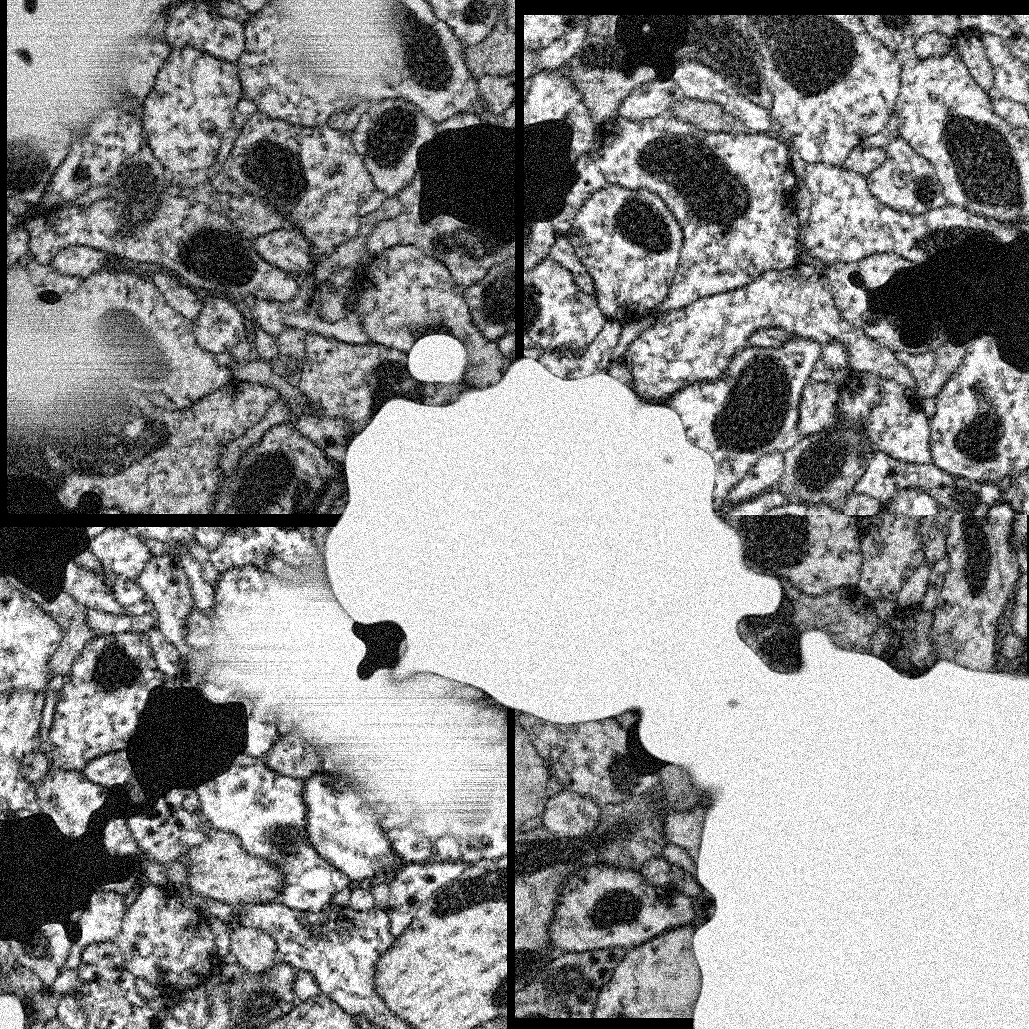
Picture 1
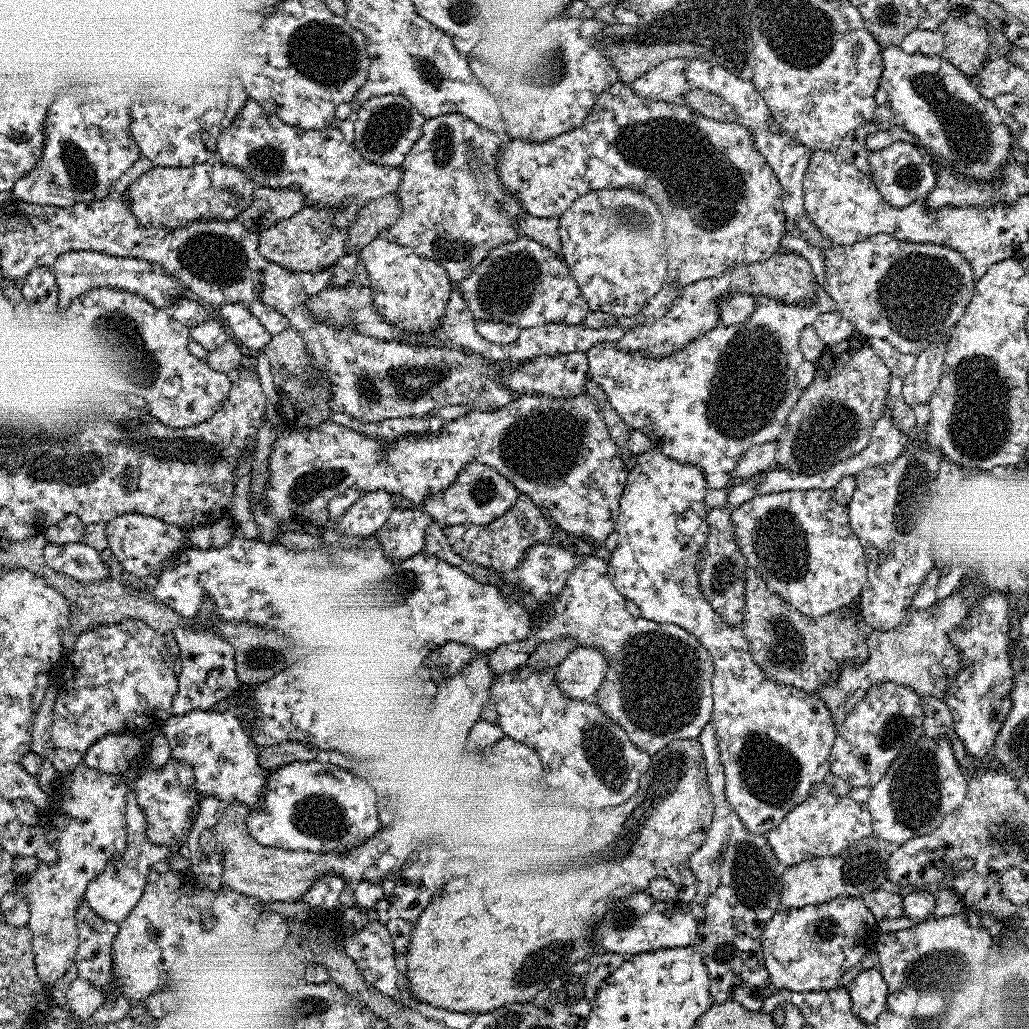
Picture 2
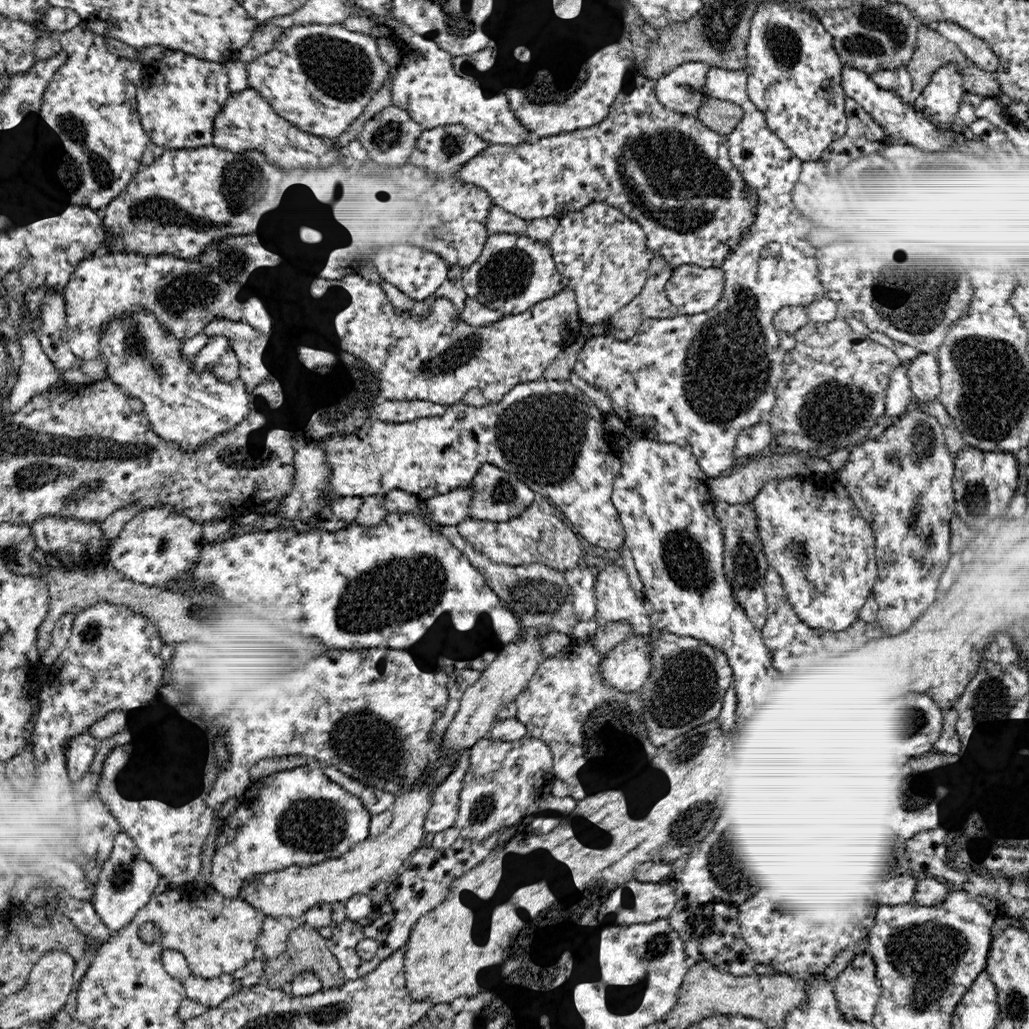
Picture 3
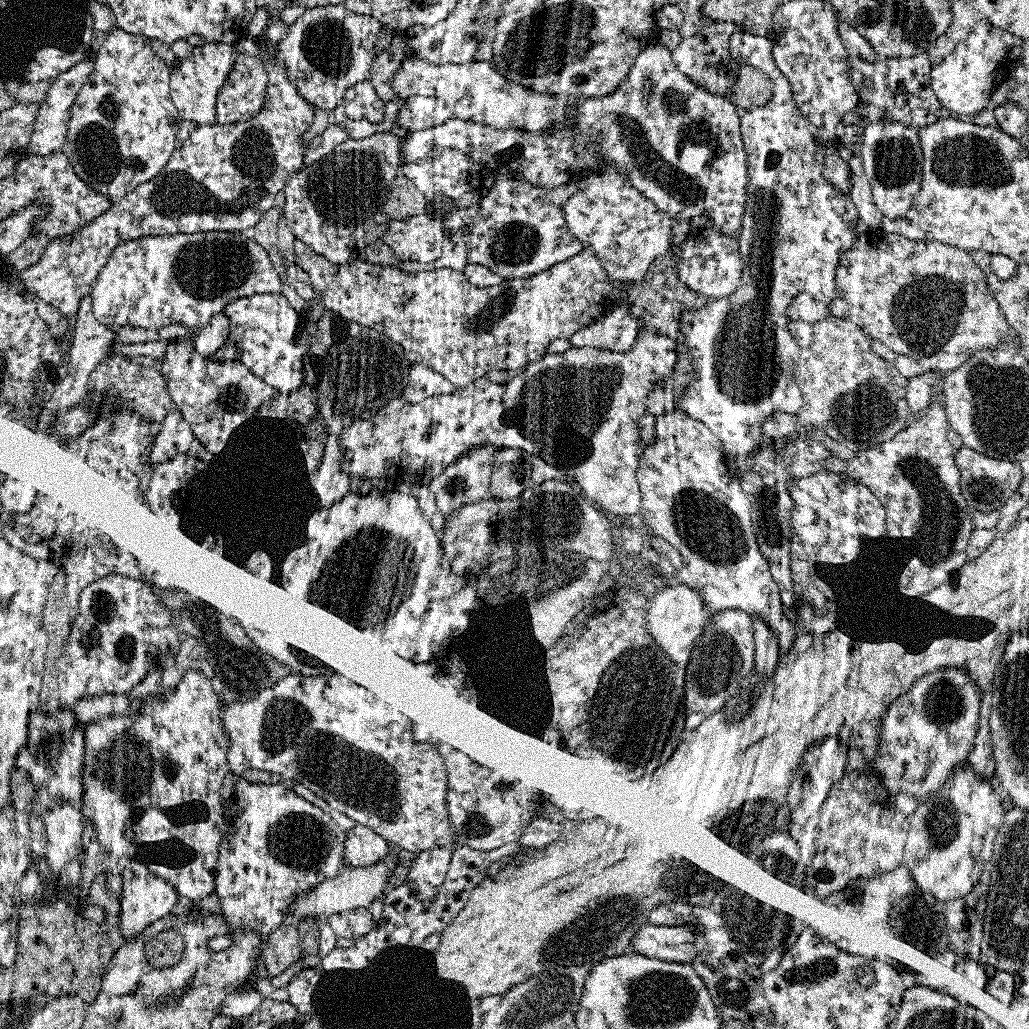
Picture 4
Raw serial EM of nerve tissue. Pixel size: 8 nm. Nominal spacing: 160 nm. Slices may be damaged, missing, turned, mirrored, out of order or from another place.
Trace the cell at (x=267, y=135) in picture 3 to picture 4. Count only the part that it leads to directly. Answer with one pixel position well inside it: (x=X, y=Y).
(x=246, y=89)

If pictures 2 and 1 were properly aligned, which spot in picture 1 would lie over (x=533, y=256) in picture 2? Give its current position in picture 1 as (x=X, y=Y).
(x=542, y=271)

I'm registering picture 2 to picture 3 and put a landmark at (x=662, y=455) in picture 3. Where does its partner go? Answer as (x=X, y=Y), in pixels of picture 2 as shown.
(x=675, y=461)

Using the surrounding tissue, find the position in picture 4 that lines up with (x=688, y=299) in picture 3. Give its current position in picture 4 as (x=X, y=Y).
(x=711, y=283)

